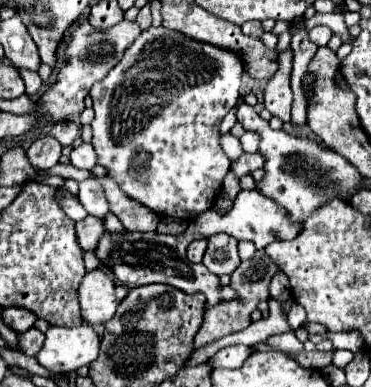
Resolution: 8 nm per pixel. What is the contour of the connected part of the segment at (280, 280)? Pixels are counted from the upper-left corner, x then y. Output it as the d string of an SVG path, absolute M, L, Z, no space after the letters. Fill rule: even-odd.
M278 272L270 282L270 298L278 300L282 304L284 296L288 296L288 292L290 292L288 290L288 278L286 278L284 272Z

